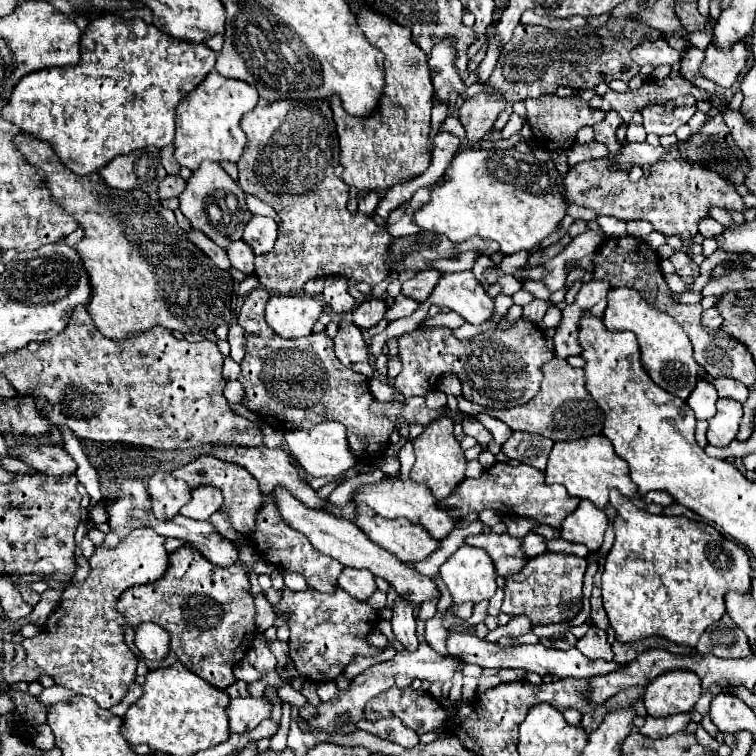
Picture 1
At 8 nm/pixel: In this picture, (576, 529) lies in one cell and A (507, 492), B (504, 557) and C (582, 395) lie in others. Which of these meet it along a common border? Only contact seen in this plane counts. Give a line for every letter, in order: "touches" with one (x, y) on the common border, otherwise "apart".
A: touches (568, 516)
B: apart
C: apart

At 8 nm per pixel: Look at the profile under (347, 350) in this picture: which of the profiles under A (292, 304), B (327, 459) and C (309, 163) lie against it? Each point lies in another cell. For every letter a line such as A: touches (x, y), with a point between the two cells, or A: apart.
A: apart
B: apart
C: apart

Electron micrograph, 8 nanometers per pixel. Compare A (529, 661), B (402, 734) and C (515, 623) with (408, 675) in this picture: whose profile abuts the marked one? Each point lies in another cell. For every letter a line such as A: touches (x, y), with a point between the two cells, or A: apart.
A: touches (457, 656)
B: touches (357, 721)
C: apart

